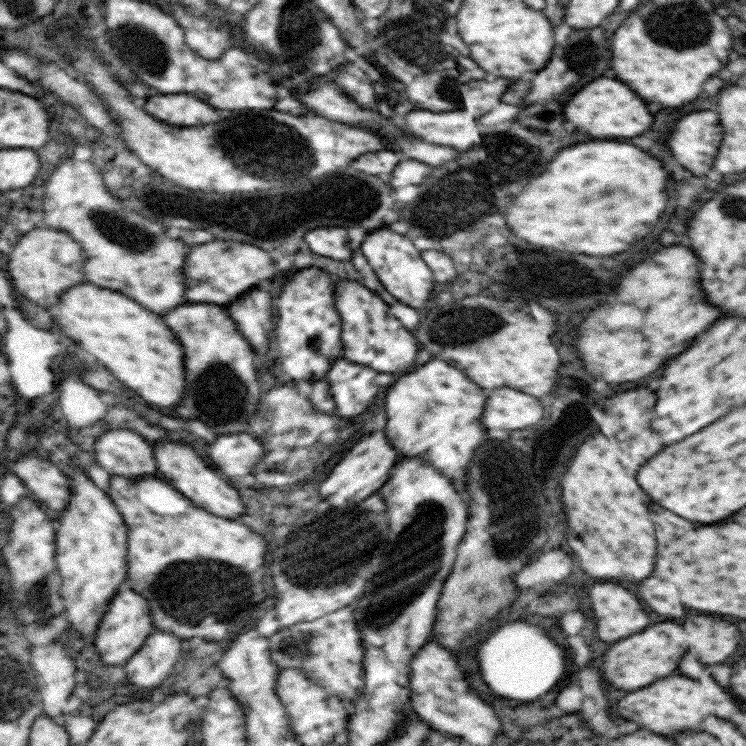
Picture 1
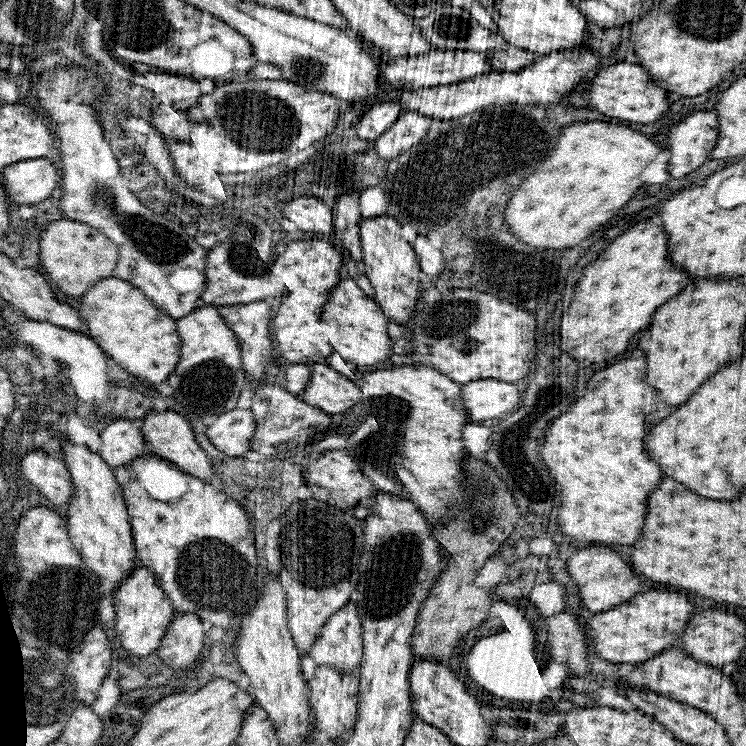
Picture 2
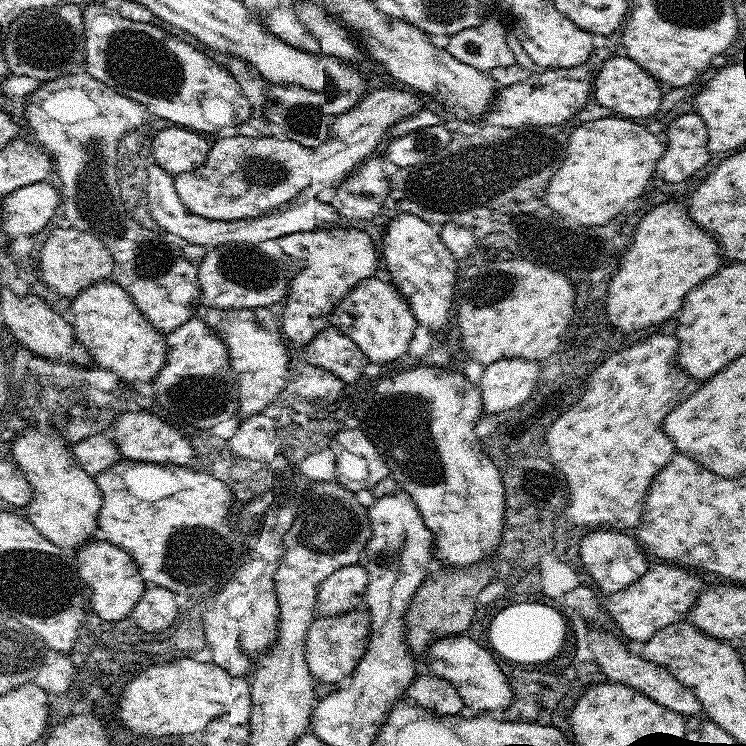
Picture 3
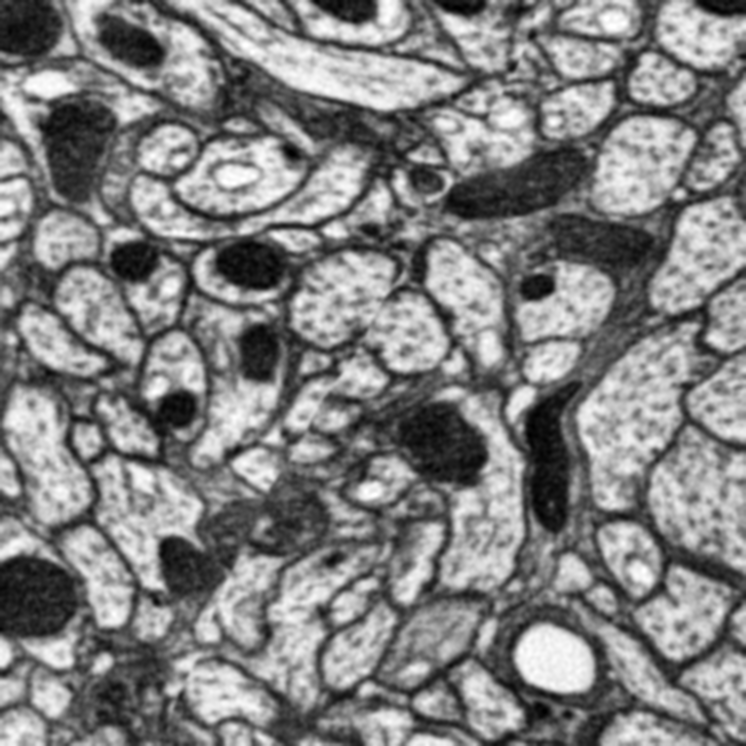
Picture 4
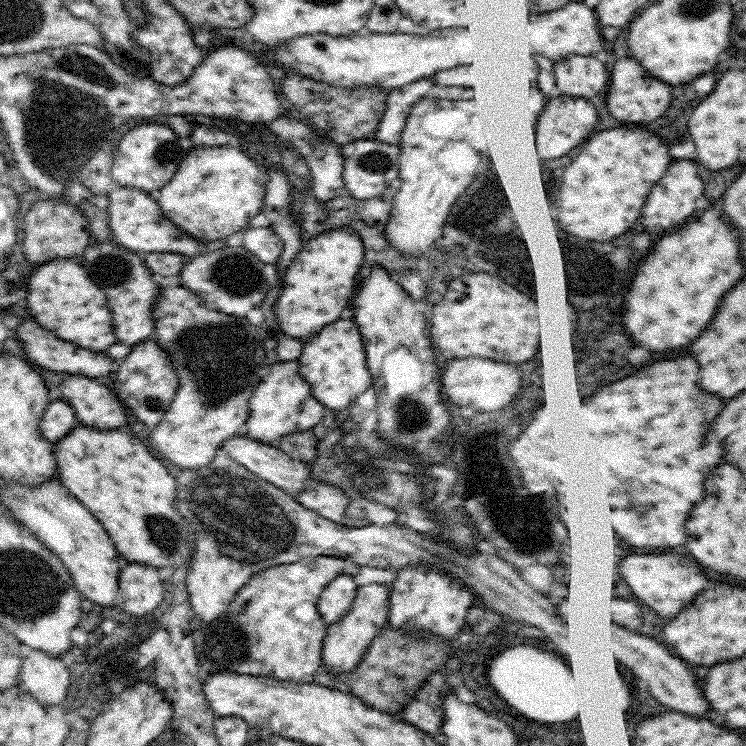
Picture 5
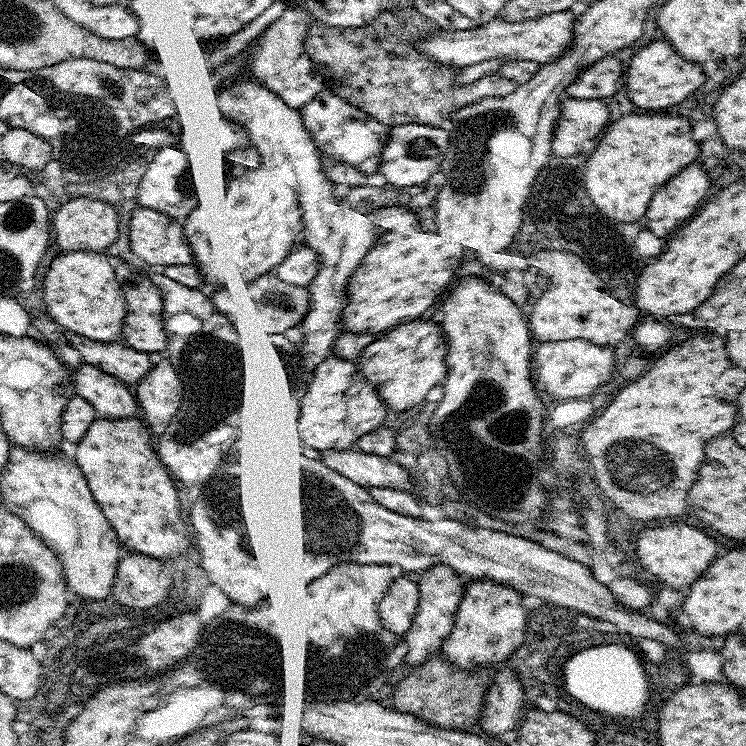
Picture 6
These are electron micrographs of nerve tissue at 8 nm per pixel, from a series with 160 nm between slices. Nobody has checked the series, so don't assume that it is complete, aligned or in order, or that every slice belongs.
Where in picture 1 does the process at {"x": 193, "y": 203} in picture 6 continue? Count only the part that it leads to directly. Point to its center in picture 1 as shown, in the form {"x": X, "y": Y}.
{"x": 182, "y": 110}

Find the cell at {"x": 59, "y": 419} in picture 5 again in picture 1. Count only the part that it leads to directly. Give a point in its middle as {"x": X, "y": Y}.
{"x": 126, "y": 454}

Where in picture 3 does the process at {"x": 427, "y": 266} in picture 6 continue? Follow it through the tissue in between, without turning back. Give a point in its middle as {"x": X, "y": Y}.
{"x": 323, "y": 266}

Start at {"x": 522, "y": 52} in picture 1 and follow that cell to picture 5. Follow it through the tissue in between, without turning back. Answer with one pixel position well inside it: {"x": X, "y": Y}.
{"x": 578, "y": 74}

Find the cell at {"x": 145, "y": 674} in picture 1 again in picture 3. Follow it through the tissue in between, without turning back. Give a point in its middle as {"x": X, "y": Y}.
{"x": 155, "y": 613}

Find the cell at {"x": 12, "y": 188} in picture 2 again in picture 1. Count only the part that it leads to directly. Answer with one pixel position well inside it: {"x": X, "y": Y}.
{"x": 12, "y": 168}

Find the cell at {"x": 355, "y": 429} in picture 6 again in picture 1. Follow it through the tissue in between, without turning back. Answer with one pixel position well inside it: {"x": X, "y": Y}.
{"x": 355, "y": 389}

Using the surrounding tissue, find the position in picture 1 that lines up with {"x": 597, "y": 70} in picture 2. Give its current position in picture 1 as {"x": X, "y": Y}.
{"x": 578, "y": 85}

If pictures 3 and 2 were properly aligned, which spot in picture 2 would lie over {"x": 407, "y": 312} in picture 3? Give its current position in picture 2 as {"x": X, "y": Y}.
{"x": 383, "y": 330}

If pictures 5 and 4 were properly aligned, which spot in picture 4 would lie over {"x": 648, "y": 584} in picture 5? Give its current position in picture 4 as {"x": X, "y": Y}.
{"x": 620, "y": 550}

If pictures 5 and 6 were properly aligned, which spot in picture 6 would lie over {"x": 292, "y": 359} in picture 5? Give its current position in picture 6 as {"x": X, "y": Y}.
{"x": 344, "y": 363}

